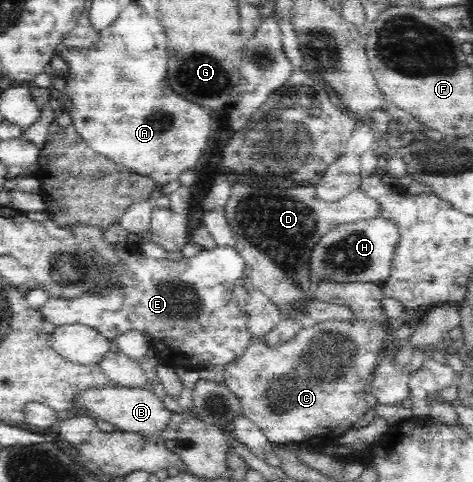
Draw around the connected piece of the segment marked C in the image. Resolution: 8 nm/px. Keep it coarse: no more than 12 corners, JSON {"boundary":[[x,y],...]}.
{"boundary":[[390,326],[252,338],[223,382],[271,443],[318,442],[372,407]]}

